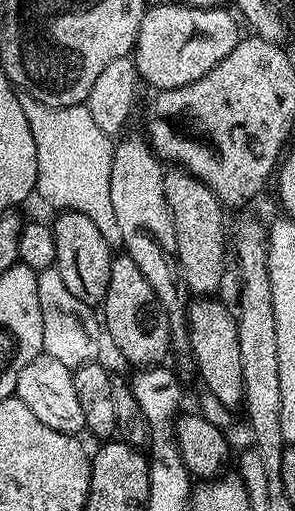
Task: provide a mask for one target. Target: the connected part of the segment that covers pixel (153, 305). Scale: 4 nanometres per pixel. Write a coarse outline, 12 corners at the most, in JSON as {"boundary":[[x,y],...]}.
{"boundary":[[113,256],[102,325],[135,367],[172,349],[166,311],[134,259]]}

